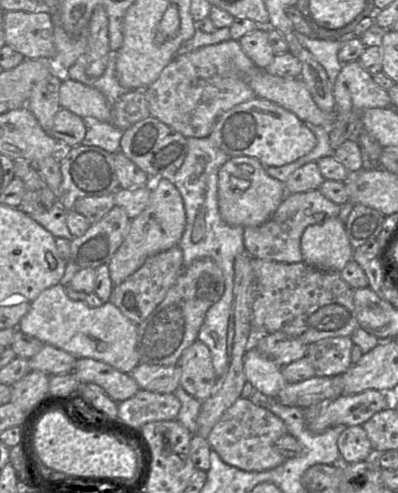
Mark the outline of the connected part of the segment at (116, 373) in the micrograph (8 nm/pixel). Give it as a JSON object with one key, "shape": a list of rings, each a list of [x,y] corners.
{"shape":[[[78,358],[72,373],[80,383],[100,386],[117,403],[131,398],[140,390],[129,373],[92,358]]]}

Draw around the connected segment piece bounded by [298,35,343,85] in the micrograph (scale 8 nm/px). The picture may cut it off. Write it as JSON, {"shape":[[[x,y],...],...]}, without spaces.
{"shape":[[[298,35],[301,43],[324,67],[331,85],[334,85],[343,64],[338,59],[338,52],[343,40],[322,40]]]}

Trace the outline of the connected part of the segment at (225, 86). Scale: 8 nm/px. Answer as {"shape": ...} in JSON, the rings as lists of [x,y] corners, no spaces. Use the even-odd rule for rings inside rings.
{"shape":[[[232,39],[219,44],[204,46],[181,55],[175,55],[171,62],[161,71],[159,77],[144,89],[150,116],[173,128],[185,138],[208,137],[216,120],[224,112],[256,97],[248,84],[248,77],[250,73],[257,73],[260,69],[245,54],[239,42]]]}

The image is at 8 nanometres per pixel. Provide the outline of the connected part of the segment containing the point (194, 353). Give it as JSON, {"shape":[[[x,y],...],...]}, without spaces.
{"shape":[[[196,340],[183,351],[177,365],[180,368],[180,386],[199,401],[207,399],[217,381],[209,348],[201,341]]]}

